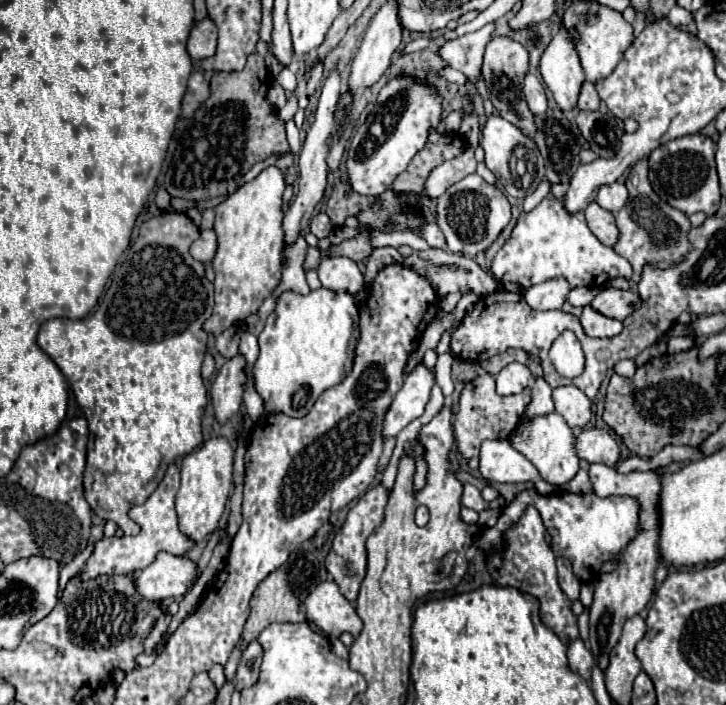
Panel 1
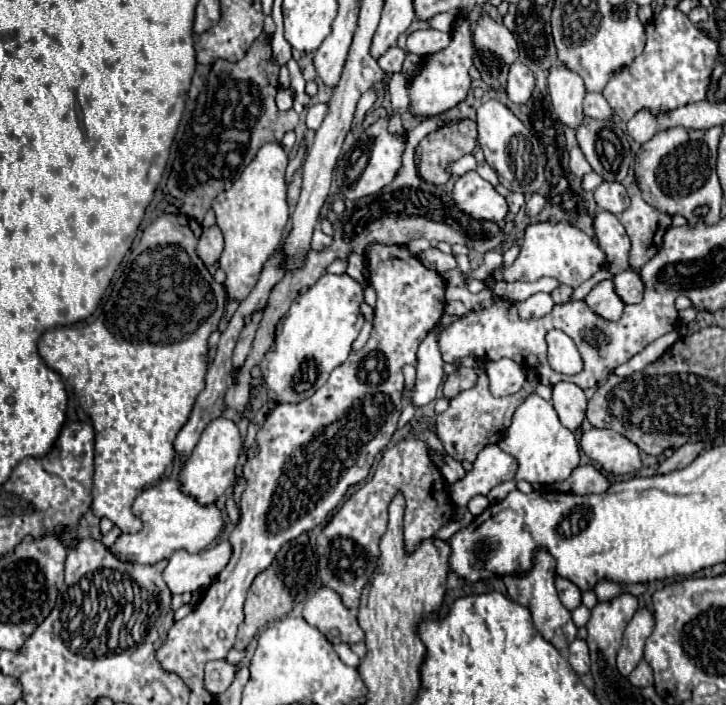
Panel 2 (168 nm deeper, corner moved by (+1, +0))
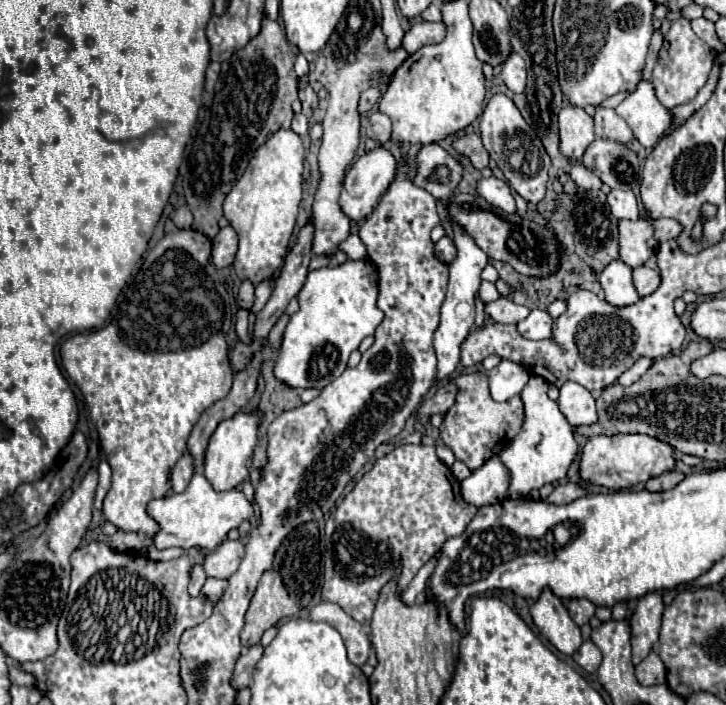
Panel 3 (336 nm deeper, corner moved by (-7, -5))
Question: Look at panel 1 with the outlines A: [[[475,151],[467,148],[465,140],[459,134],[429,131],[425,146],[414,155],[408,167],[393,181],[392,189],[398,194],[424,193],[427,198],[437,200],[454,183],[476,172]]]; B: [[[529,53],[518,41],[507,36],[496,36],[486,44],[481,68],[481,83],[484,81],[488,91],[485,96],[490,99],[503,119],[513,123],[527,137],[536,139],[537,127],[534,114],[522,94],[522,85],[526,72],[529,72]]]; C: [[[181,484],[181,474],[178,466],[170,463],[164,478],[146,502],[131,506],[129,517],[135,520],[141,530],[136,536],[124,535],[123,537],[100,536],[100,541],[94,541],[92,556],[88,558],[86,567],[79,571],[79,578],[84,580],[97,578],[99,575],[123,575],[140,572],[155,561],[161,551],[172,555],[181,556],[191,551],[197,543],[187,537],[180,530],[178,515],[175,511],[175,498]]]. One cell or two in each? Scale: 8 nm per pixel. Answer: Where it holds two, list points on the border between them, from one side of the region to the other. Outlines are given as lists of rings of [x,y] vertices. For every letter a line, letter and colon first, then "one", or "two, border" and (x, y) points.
A: two, border (467, 148), (460, 154), (444, 160), (429, 173), (422, 188), (424, 192)
B: one
C: one

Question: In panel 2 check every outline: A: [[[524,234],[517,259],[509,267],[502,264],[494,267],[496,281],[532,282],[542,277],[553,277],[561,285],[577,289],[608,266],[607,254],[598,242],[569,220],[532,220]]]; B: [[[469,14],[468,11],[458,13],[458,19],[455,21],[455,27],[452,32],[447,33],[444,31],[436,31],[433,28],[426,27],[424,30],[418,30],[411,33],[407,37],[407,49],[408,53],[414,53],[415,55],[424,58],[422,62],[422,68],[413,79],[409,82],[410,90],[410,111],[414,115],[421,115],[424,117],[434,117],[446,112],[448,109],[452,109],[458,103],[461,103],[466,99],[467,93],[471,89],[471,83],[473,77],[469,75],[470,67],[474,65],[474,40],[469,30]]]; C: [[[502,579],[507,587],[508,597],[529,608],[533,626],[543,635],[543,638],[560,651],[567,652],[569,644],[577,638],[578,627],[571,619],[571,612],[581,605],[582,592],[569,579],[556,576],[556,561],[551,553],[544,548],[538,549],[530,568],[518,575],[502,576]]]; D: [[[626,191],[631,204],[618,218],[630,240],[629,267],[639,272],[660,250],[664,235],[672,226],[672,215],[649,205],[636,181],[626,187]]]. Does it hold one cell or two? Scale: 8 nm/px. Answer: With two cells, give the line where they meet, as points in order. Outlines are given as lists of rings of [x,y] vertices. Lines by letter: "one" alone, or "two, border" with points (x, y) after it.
A: one
B: two, border (451, 32), (450, 42), (446, 47), (428, 54), (424, 58)
C: two, border (556, 576), (554, 579), (556, 593), (560, 602), (570, 612)
D: one

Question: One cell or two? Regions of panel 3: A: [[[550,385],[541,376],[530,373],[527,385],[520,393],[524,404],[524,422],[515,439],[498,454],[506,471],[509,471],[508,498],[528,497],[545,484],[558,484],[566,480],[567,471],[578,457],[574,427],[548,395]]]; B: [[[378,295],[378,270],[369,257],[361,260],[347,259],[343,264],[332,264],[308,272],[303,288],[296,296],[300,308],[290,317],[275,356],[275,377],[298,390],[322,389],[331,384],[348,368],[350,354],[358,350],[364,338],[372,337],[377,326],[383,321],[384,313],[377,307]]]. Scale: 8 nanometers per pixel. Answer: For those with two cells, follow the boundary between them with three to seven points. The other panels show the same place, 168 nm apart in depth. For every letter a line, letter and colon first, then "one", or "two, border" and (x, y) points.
A: one
B: one

